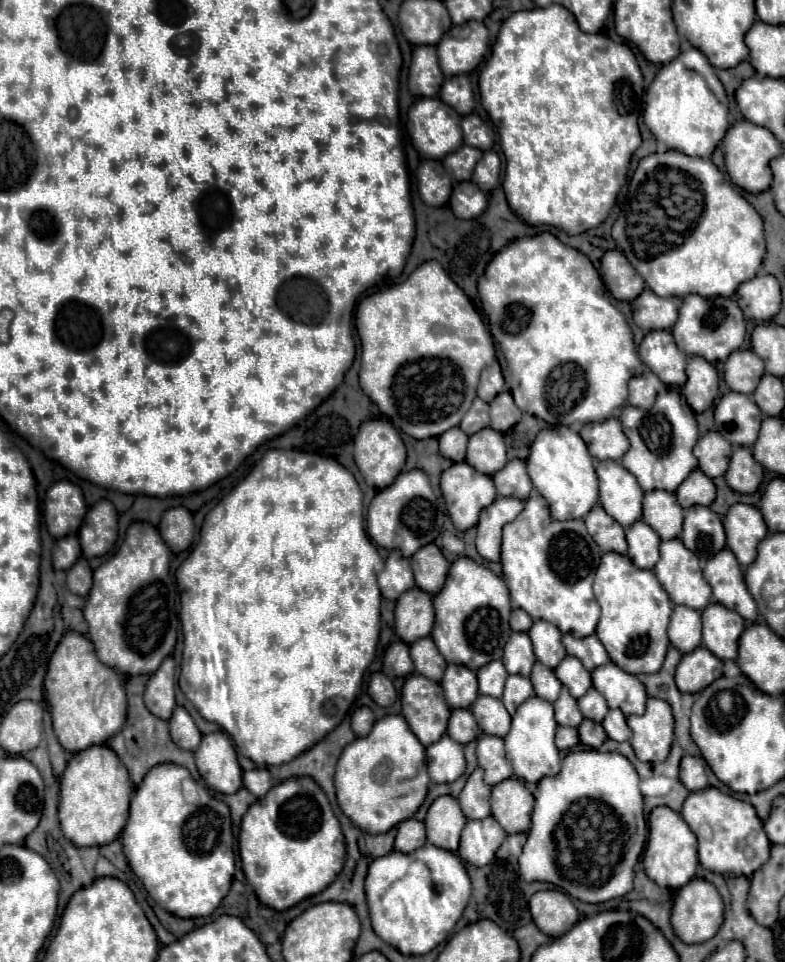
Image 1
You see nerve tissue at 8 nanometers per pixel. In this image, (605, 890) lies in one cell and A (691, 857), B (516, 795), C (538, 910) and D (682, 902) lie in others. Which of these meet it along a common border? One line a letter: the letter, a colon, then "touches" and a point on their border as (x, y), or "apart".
A: touches (646, 840)
B: touches (531, 811)
C: touches (562, 890)
D: apart

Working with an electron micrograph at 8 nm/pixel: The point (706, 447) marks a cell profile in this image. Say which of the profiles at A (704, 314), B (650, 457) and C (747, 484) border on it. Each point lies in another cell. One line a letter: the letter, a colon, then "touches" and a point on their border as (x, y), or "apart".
A: apart
B: touches (694, 455)
C: touches (729, 462)

